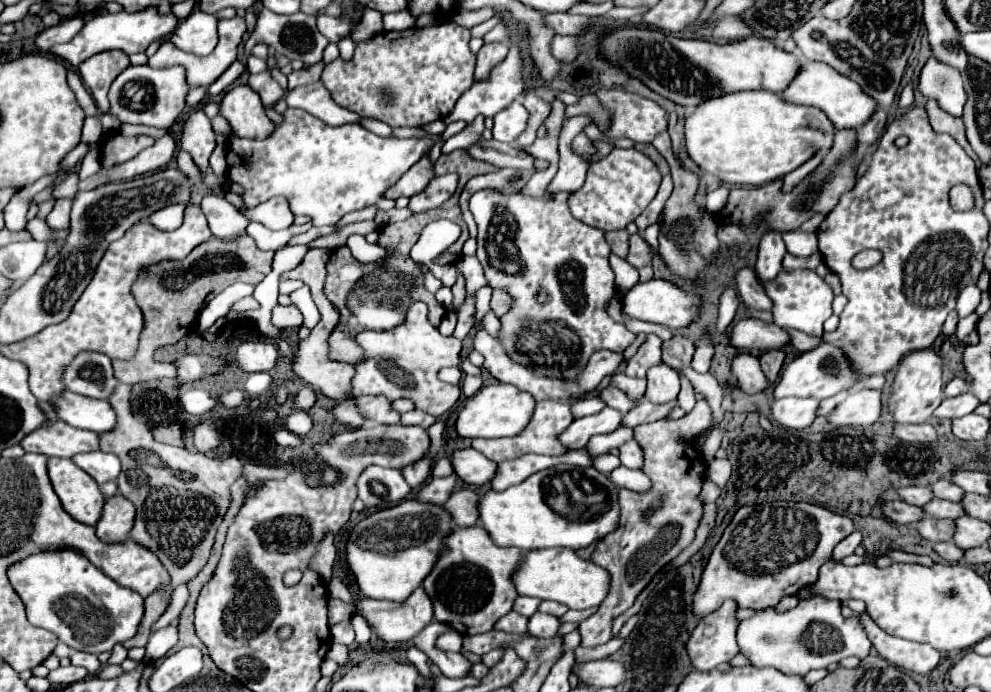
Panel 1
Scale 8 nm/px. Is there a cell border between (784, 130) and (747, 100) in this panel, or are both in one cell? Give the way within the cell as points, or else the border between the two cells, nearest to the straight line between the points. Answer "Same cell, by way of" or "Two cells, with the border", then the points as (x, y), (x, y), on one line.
Same cell, by way of (758, 126)

